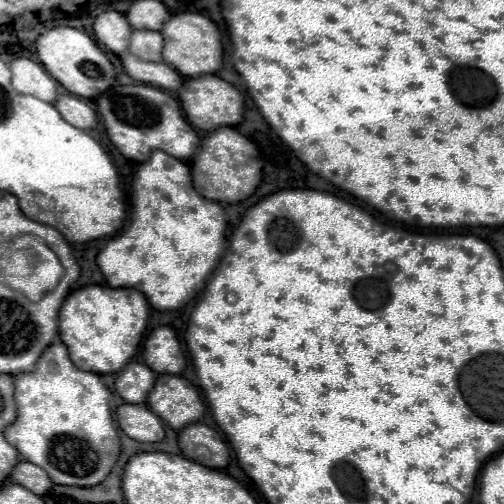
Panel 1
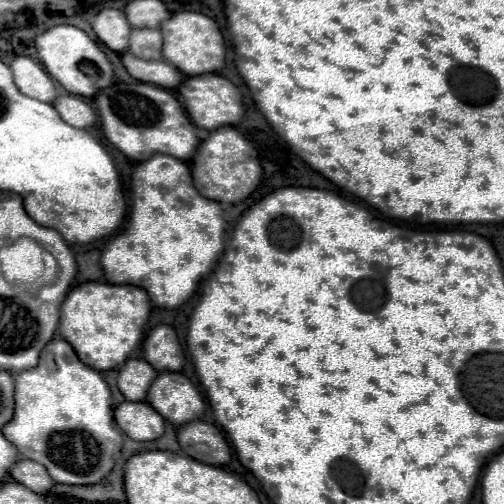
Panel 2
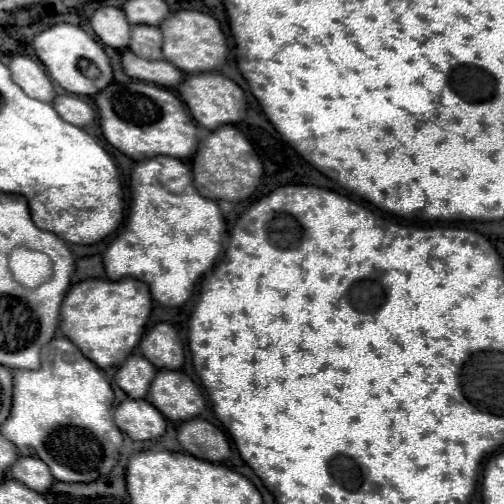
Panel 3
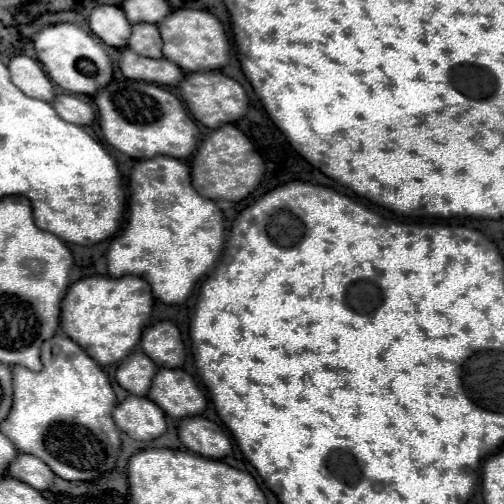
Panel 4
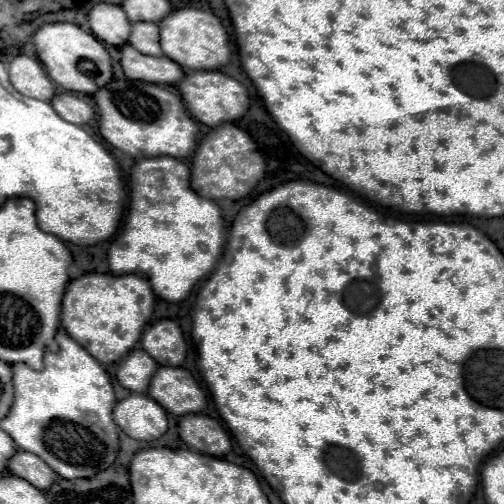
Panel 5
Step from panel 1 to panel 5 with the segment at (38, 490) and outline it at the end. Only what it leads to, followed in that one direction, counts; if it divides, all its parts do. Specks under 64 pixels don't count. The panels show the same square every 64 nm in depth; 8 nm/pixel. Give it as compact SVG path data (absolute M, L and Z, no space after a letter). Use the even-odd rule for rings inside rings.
M22 450L16 452L16 456L12 456L12 460L8 462L8 470L10 470L10 474L14 474L18 478L28 480L38 490L48 490L56 478L52 468L48 468L48 464L44 464L44 460L40 460L36 454L22 452Z

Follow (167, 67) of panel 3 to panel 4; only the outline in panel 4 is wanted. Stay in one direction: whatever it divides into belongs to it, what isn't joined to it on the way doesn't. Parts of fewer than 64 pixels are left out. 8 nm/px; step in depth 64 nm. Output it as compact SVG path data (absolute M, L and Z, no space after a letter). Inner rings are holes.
M130 48L122 50L120 68L122 68L122 74L130 80L144 80L144 82L172 86L172 88L178 86L180 80L184 78L184 72L176 68L176 64L172 64L168 58L152 60L132 52Z

